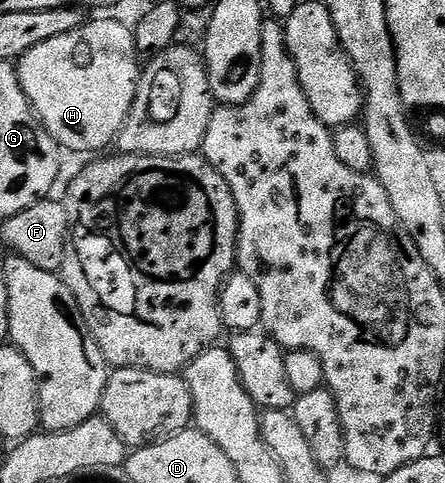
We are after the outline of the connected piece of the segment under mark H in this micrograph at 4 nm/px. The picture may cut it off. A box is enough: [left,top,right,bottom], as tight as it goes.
[16,18,140,154]

